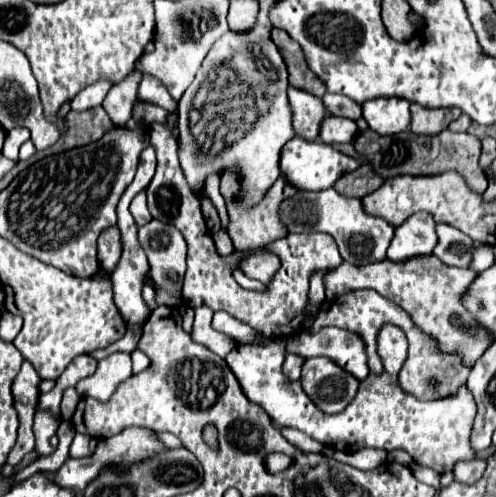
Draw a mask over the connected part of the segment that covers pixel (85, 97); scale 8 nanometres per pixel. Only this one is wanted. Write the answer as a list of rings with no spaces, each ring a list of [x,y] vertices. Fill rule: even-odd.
[[[101,80],[101,82],[95,82],[93,86],[87,86],[83,92],[79,92],[79,96],[75,96],[71,100],[71,110],[87,110],[89,108],[95,108],[103,102],[103,98],[107,96],[107,92],[111,90],[113,84],[107,84],[107,80]]]

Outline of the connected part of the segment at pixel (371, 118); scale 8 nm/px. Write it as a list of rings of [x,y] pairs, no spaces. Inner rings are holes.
[[[375,98],[363,104],[363,118],[369,128],[379,132],[381,136],[403,132],[409,128],[411,102],[403,98]]]

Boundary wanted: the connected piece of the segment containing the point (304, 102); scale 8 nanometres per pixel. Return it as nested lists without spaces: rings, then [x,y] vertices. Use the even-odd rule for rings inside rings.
[[[293,86],[289,88],[287,94],[289,94],[291,108],[293,108],[295,132],[307,140],[315,140],[319,136],[323,118],[329,114],[323,100]]]

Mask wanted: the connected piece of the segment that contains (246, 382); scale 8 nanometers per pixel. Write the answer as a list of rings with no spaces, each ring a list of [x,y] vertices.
[[[383,326],[377,338],[377,350],[383,360],[383,372],[369,374],[367,380],[361,382],[355,400],[339,414],[321,412],[303,392],[301,382],[291,382],[283,374],[281,366],[287,352],[285,340],[281,338],[267,346],[237,344],[225,360],[239,380],[243,394],[253,404],[259,404],[277,426],[297,428],[335,450],[351,452],[353,448],[367,446],[383,448],[387,452],[405,450],[417,464],[429,466],[439,474],[453,470],[459,460],[475,458],[475,450],[471,448],[471,428],[477,414],[477,404],[467,384],[459,386],[455,396],[445,396],[443,400],[417,400],[415,396],[403,392],[397,380],[397,374],[407,358],[405,334],[397,326]]]

